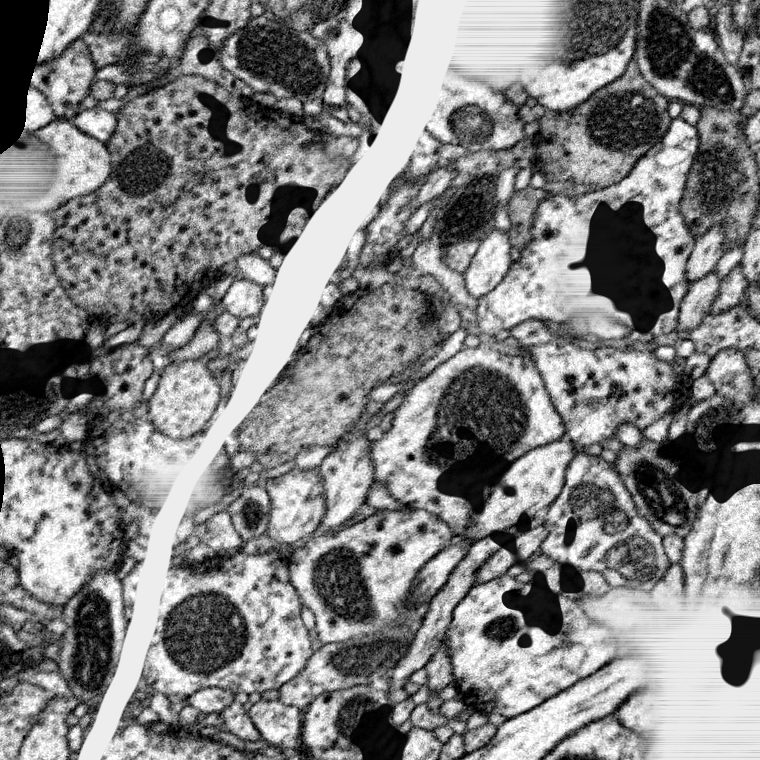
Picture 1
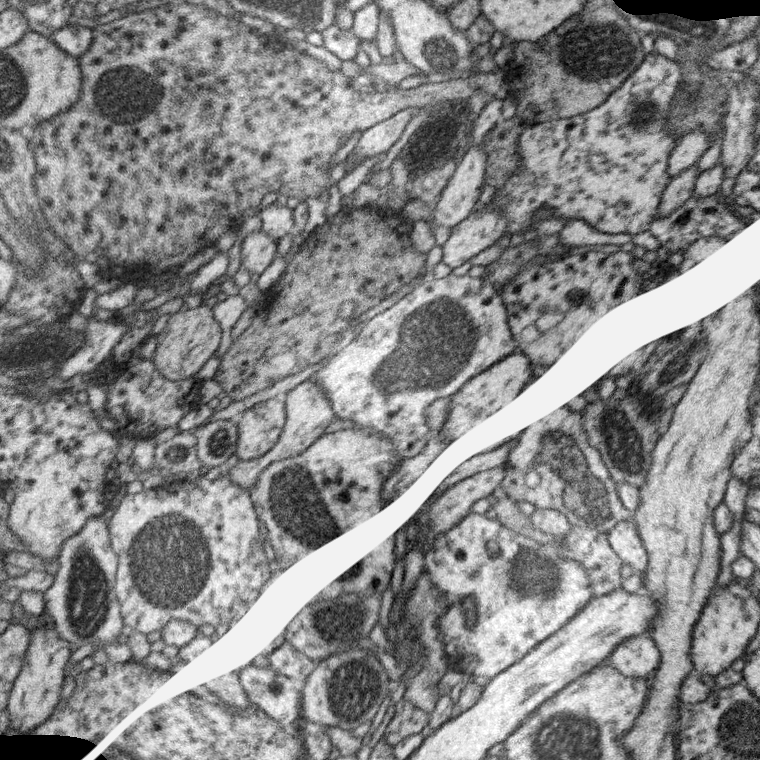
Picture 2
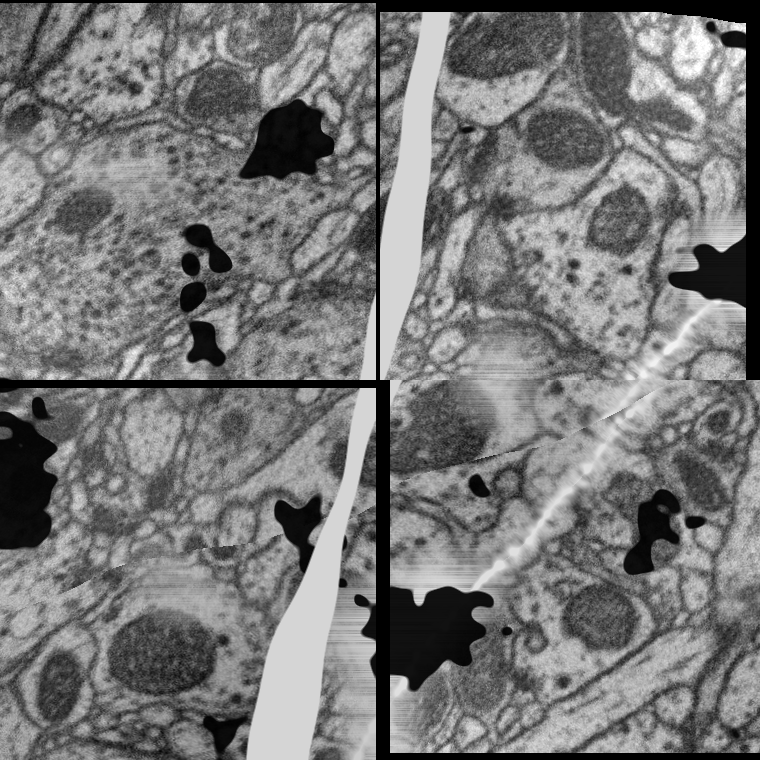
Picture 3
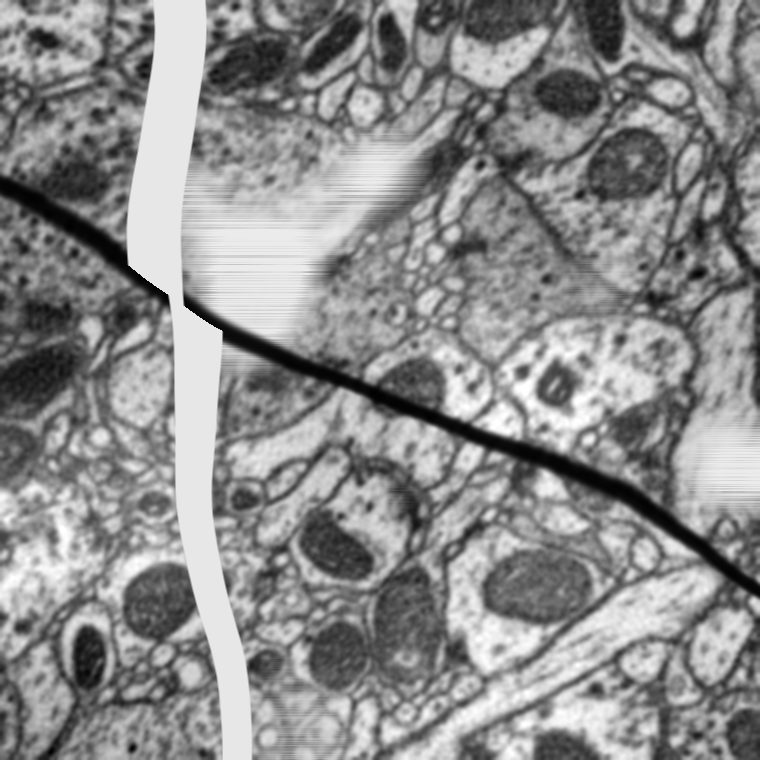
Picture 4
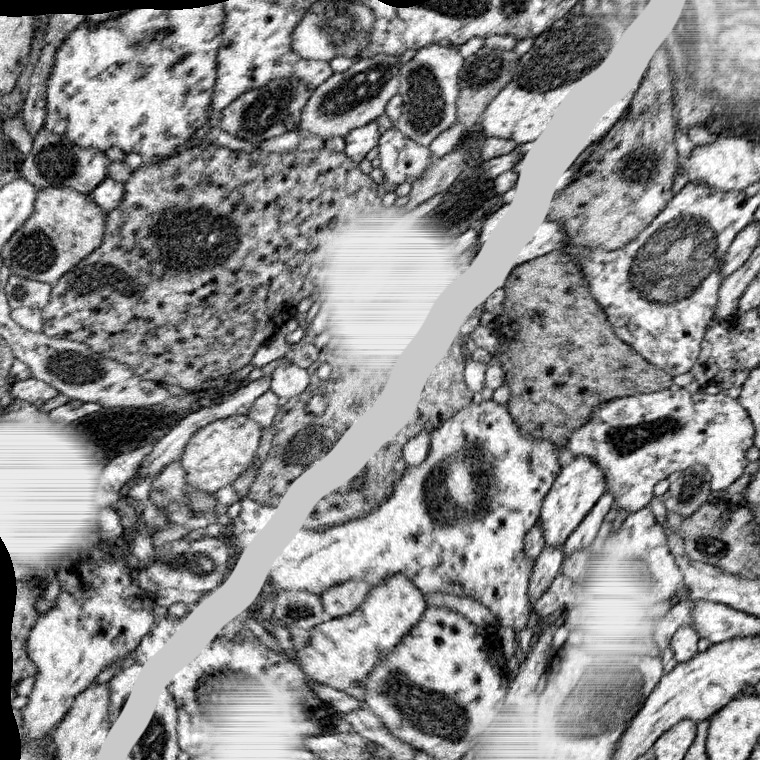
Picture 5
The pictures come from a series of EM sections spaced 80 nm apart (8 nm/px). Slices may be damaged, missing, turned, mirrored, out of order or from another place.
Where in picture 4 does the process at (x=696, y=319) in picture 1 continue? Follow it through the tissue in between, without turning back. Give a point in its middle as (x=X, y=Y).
(x=689, y=217)

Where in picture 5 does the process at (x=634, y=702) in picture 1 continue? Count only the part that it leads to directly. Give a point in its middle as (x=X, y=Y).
(x=670, y=749)

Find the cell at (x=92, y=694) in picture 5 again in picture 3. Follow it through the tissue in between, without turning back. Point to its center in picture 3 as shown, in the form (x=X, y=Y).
(x=13, y=734)

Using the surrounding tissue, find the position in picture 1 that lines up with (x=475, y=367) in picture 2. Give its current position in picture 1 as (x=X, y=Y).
(x=523, y=447)

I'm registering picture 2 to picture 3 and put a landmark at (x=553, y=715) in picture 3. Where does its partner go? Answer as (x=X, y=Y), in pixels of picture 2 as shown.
(x=495, y=691)

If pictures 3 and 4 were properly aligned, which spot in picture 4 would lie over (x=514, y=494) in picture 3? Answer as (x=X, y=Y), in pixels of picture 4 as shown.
(x=457, y=442)

